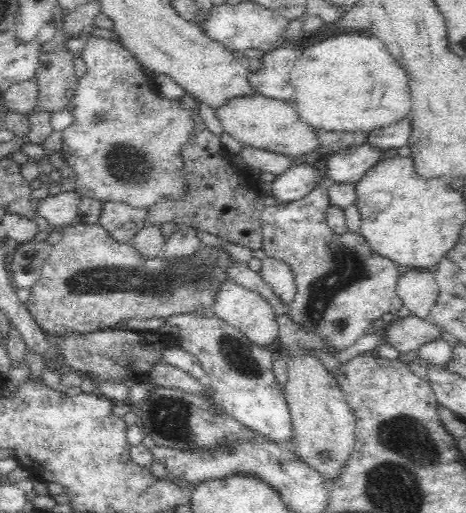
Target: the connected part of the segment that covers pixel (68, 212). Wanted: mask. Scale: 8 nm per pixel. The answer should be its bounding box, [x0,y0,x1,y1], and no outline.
[36,191,81,230]

